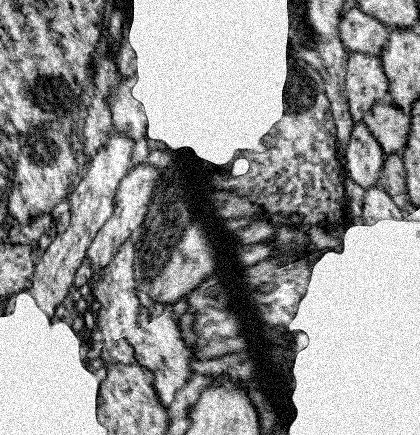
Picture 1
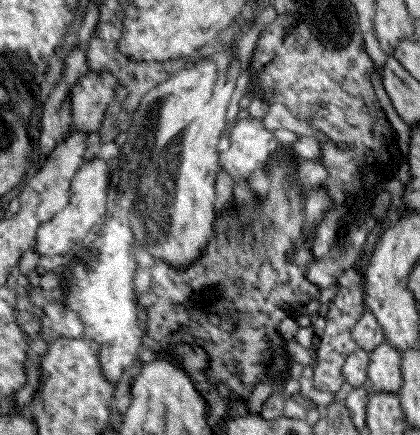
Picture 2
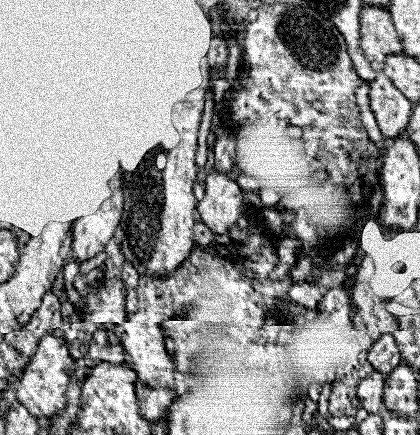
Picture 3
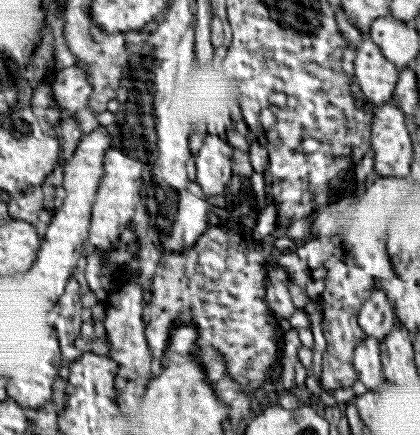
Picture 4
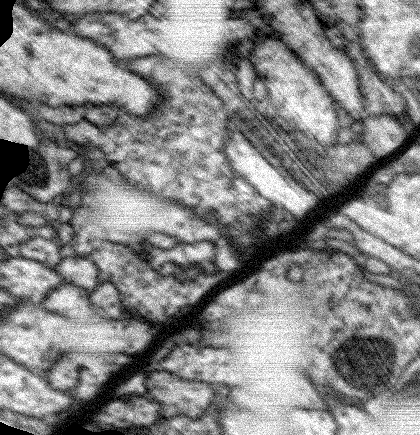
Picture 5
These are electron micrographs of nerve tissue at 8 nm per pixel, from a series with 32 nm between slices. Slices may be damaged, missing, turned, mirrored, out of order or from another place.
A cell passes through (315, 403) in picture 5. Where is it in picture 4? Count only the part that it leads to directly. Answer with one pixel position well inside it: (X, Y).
(376, 75)

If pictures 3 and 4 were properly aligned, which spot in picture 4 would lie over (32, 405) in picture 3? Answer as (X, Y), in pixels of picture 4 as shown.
(21, 400)

